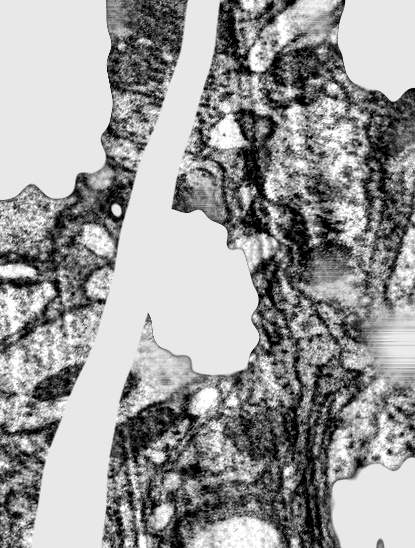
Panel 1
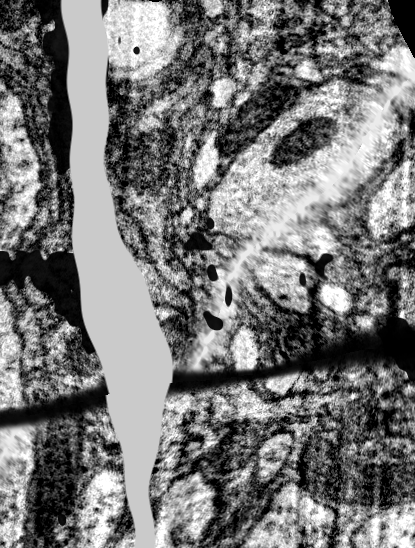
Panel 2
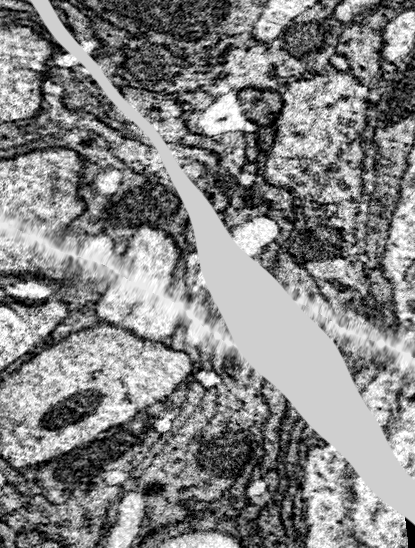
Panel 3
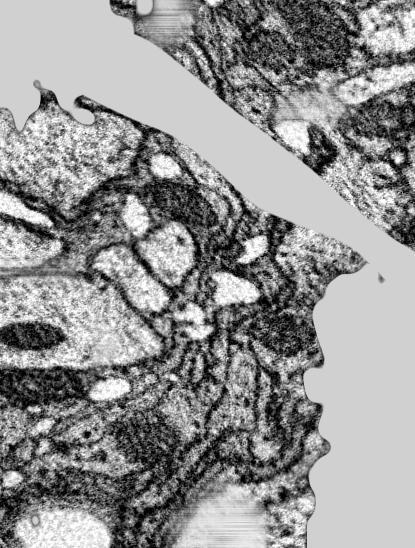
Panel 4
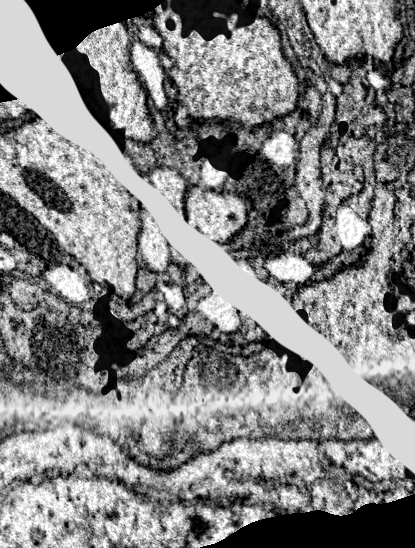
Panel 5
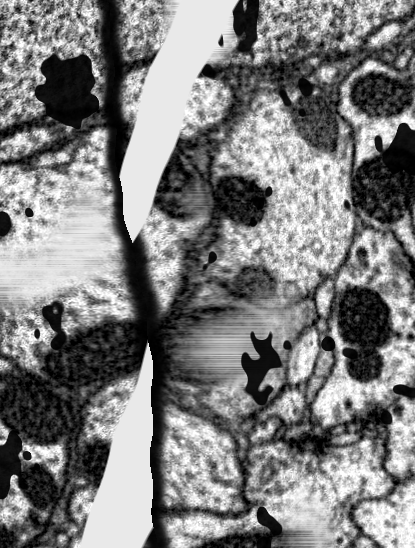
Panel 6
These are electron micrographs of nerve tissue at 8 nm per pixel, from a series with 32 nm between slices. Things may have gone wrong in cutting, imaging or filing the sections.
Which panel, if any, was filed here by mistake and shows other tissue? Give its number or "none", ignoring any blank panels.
6

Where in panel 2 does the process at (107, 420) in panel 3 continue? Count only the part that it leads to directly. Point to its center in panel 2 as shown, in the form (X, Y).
(294, 175)

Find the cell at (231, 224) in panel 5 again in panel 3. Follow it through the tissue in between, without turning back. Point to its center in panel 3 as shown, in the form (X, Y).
(150, 264)

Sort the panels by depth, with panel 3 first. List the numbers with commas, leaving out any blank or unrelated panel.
3, 1, 4, 5, 2

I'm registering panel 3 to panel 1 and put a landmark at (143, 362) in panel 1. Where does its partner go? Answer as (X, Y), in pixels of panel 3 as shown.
(105, 382)

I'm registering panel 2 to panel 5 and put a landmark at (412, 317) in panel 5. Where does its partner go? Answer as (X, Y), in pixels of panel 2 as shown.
(194, 447)

